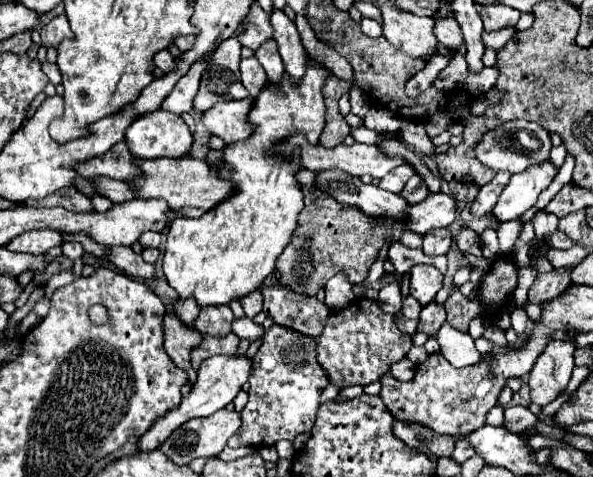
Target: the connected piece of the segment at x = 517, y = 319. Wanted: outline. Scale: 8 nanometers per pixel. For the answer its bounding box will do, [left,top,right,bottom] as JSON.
[510,307,529,336]

